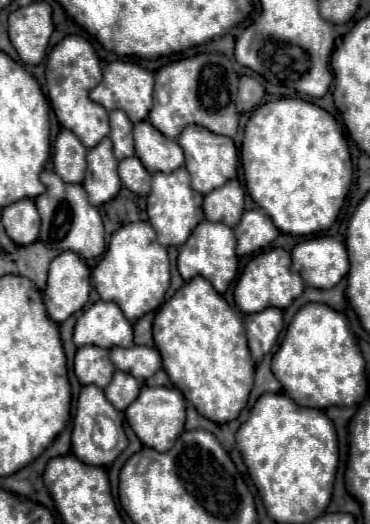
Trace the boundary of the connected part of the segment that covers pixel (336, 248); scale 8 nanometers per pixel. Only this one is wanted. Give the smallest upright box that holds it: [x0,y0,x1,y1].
[291,236,349,288]

